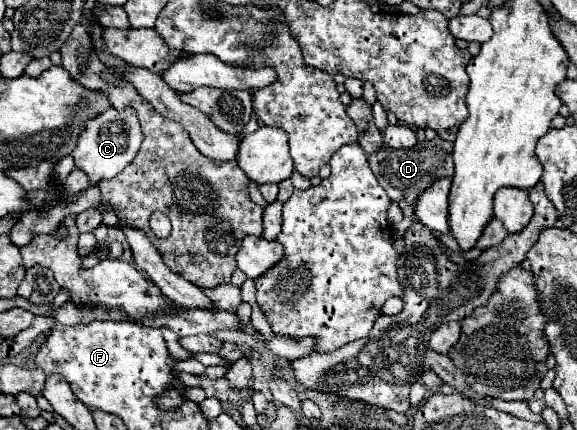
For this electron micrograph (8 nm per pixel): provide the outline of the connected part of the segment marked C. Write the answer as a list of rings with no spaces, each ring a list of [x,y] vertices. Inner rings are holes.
[[[109,107],[107,111],[99,113],[97,117],[85,123],[71,157],[75,159],[75,167],[87,173],[91,185],[99,185],[101,181],[113,179],[117,173],[121,173],[135,159],[141,143],[143,143],[143,133],[137,111],[133,107],[125,107],[121,111]]]

